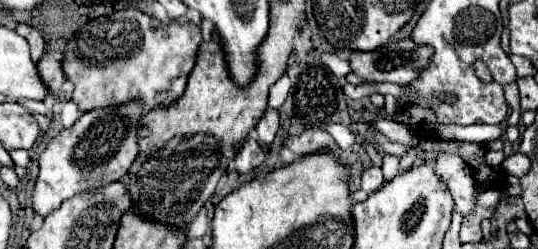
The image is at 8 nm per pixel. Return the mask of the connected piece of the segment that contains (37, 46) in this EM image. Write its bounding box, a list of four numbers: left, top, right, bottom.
[17,24,45,64]

